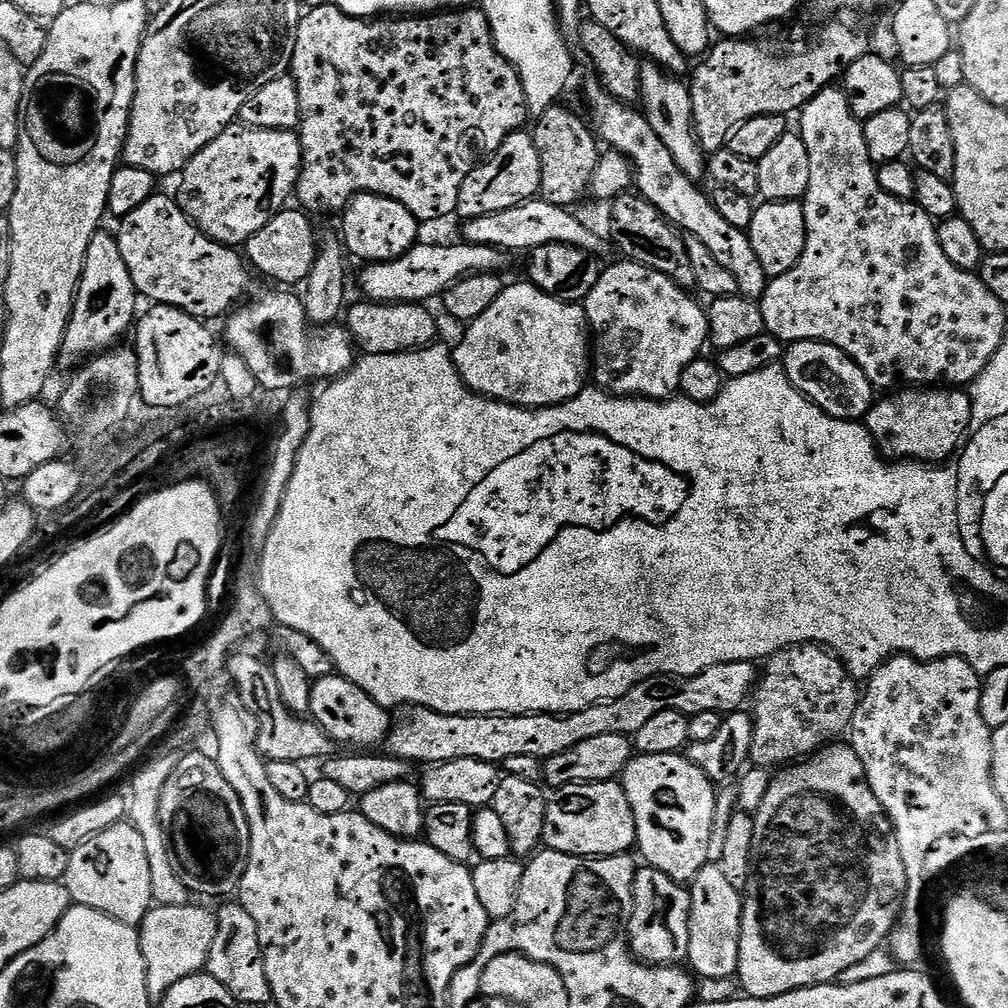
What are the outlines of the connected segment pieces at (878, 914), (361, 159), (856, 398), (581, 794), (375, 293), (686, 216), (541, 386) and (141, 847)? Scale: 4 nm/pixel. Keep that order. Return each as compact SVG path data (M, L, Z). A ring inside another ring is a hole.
M833 742L813 752L811 756L777 771L771 777L771 784L766 790L762 804L754 813L754 846L752 847L752 873L748 887L743 893L744 913L740 927L740 967L738 984L745 997L753 1000L769 1000L782 994L790 994L799 988L812 988L815 984L830 984L839 981L842 970L850 970L857 962L862 962L866 954L874 954L891 937L893 928L898 923L902 912L902 901L910 888L908 871L902 862L898 838L892 830L884 807L874 798L870 790L862 758L844 742Z
M332 2L309 8L300 17L290 69L290 75L294 77L298 86L298 106L302 106L298 129L302 167L300 177L296 179L294 196L297 201L300 199L299 207L309 213L332 211L340 214L348 207L349 200L354 199L359 192L373 192L394 202L402 202L402 206L406 206L406 210L410 210L410 214L414 214L421 222L444 220L448 215L451 217L455 213L462 182L466 182L468 175L489 156L494 156L506 137L521 131L527 125L524 123L529 123L526 90L522 90L522 82L514 66L510 66L510 62L506 62L506 58L502 58L496 48L490 22L479 7L420 14L412 18L416 20L390 19L394 18L360 19L348 16Z
M799 340L797 344L787 345L782 357L782 367L793 386L811 404L817 404L827 416L833 416L839 420L855 420L860 422L867 417L869 410L872 408L874 389L866 378L866 374L862 374L860 367L845 352L838 350L834 346L824 344L820 340Z
M603 780L593 784L571 784L555 789L548 796L542 841L545 849L599 858L631 853L635 842L636 823L623 783Z
M417 243L406 254L396 260L381 264L369 263L360 272L360 292L365 301L374 304L424 304L435 298L443 297L448 289L460 280L475 276L478 272L503 273L510 260L509 253L481 244L424 244Z
M592 82L588 88L588 104L592 107L591 123L594 132L601 141L604 140L613 152L620 152L632 161L634 188L645 200L649 200L664 217L675 224L681 233L698 238L698 242L706 245L706 250L714 254L714 262L726 270L738 281L740 296L759 301L768 289L770 277L762 270L762 262L758 262L758 254L754 254L754 246L750 246L750 238L745 229L730 226L722 214L712 205L712 197L707 191L700 189L695 180L686 178L682 170L678 170L678 162L670 158L670 150L662 146L662 138L650 130L650 122L644 117L643 111L627 104L621 104L599 84Z
M531 282L524 284L509 283L498 294L498 299L490 305L490 310L482 314L477 320L471 321L464 332L464 337L457 342L456 348L452 352L452 361L456 363L456 369L464 384L470 391L476 392L480 396L486 396L489 400L499 400L502 404L515 404L517 408L549 408L555 404L564 404L568 400L573 400L579 392L583 392L586 387L586 381L590 376L590 329L588 319L584 313L583 307L579 303L559 300L550 294L546 294L540 288L535 288Z
M131 822L110 826L102 830L102 834L71 849L70 866L62 883L68 889L73 905L104 912L115 920L121 920L123 924L139 926L154 904L146 846L142 842L142 834L134 830Z

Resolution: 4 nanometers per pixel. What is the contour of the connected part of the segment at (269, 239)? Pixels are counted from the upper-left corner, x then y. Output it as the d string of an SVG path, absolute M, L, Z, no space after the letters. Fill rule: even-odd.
M288 206L277 212L270 218L270 222L266 222L266 226L262 226L262 230L258 230L258 234L248 239L246 245L247 263L255 271L257 268L262 275L277 280L280 283L277 285L280 286L303 285L314 266L316 257L318 240L315 235L312 237L312 224L307 220L309 217L303 211L293 208Z

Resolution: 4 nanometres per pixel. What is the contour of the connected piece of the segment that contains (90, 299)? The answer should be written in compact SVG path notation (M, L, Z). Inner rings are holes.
M98 230L93 234L86 250L84 269L76 288L76 300L72 304L72 316L60 347L58 364L61 369L75 369L89 358L117 347L121 343L120 336L127 332L129 335L138 316L138 293L130 278L130 270L126 270L126 262L122 262L122 250L115 235L111 231L104 231Z

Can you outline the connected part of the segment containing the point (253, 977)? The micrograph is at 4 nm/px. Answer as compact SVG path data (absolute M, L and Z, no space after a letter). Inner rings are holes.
M224 902L221 908L215 909L216 929L214 942L210 942L210 954L206 965L207 975L214 977L236 999L237 1005L244 1004L269 1004L273 1003L270 982L266 982L266 966L262 966L262 950L258 942L258 926L254 926L254 918L246 914L246 910L238 902Z

